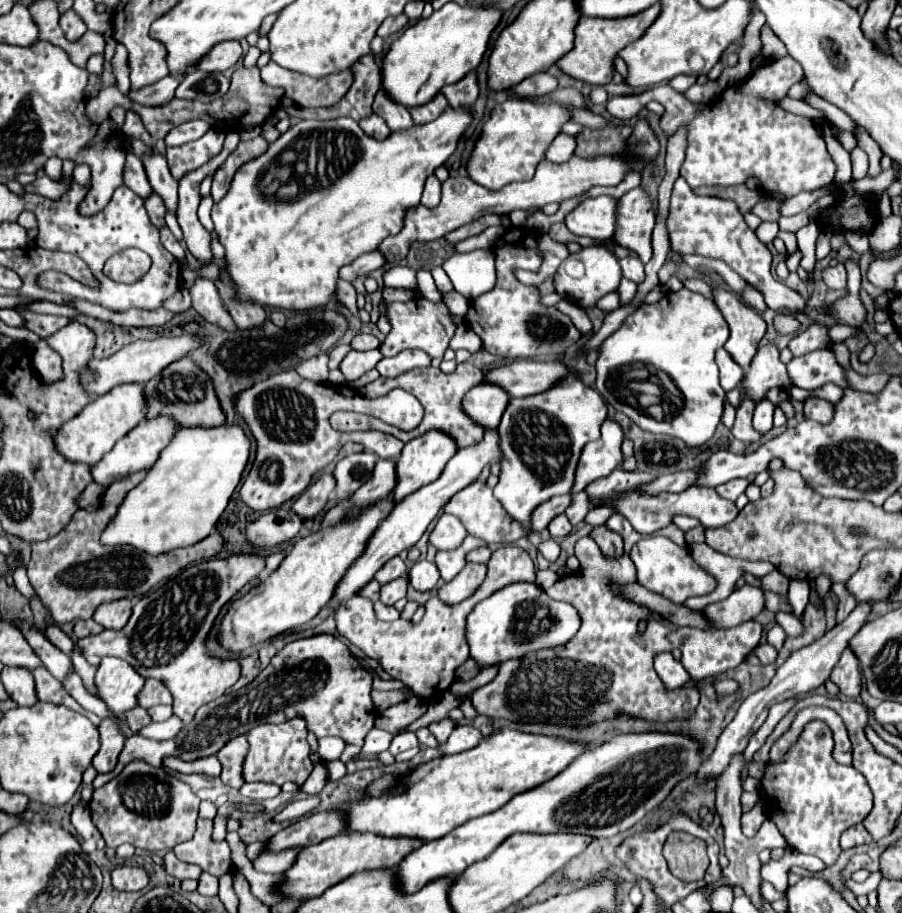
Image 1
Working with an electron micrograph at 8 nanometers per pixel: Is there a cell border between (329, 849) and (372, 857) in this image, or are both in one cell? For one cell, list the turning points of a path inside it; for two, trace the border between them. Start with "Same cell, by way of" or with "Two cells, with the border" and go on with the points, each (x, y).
Same cell, by way of (349, 862)

